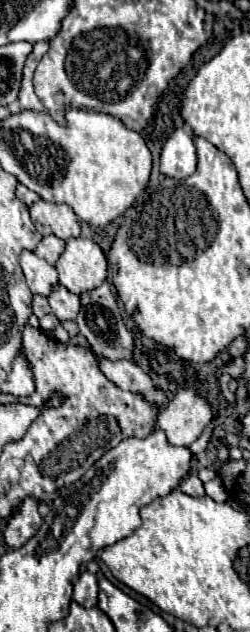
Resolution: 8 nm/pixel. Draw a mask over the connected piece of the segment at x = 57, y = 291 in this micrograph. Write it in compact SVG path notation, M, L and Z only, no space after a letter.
M57 284L51 294L49 294L49 304L51 304L51 310L53 314L59 318L59 320L75 320L77 318L77 312L81 308L79 304L79 296L69 292L65 286Z

